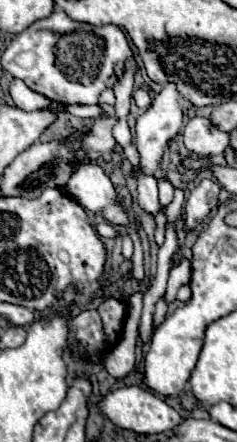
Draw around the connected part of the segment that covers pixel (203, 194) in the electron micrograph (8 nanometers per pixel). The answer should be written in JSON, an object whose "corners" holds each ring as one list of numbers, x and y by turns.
{"corners":[[202,179,196,189,192,189,186,197,186,229,194,229,202,217,208,217,212,209,218,207,218,193,220,193,220,185,216,183,216,179]]}

